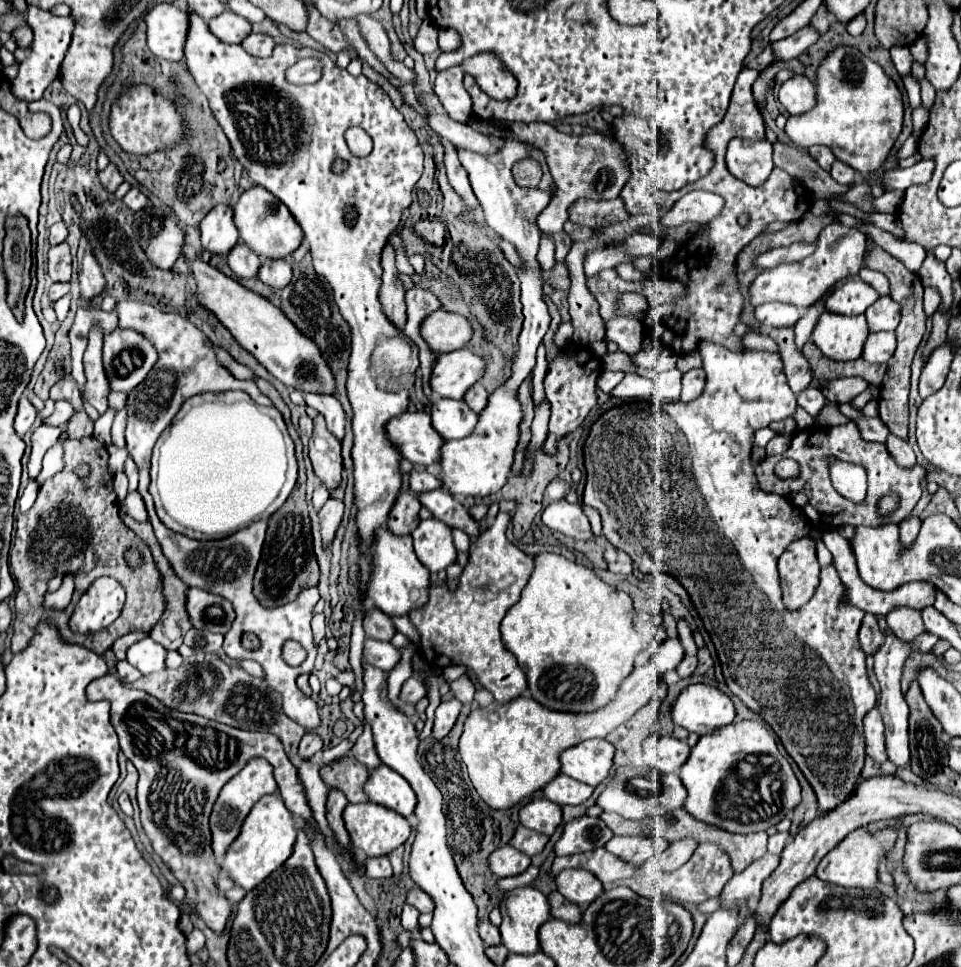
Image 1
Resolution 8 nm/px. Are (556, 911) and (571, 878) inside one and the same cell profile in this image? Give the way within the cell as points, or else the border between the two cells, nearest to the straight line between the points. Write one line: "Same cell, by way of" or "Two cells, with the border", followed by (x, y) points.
Two cells, with the border (558, 890), (568, 901), (570, 901), (570, 903), (574, 903), (574, 905), (577, 905), (583, 912)

